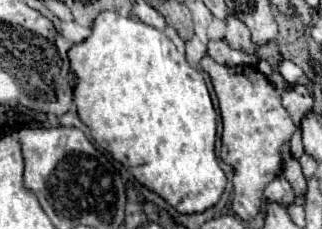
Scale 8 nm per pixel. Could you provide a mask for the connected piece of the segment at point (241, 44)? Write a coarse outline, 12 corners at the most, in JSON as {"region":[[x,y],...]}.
{"region":[[227,18],[225,42],[245,54],[257,54],[247,26]]}

